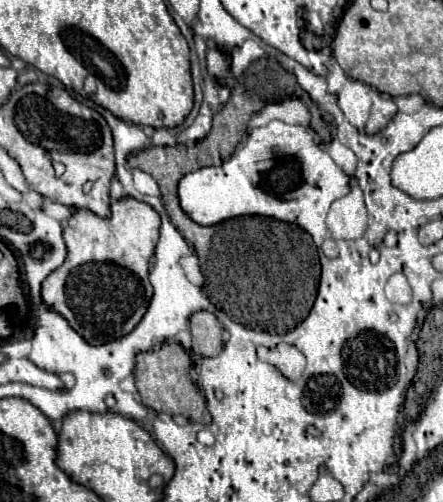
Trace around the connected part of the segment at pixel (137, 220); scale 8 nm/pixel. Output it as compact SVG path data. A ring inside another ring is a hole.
M130 196L112 202L110 210L112 210L112 214L108 218L100 218L90 210L76 210L68 218L66 228L64 228L64 242L68 248L68 256L66 256L64 264L42 282L44 302L52 310L60 312L70 322L70 326L80 336L84 336L84 340L90 344L104 344L104 342L116 340L116 338L132 332L134 326L142 320L142 316L150 304L150 298L152 298L148 266L150 266L150 258L154 254L154 248L158 244L160 216L146 202L140 202Z

